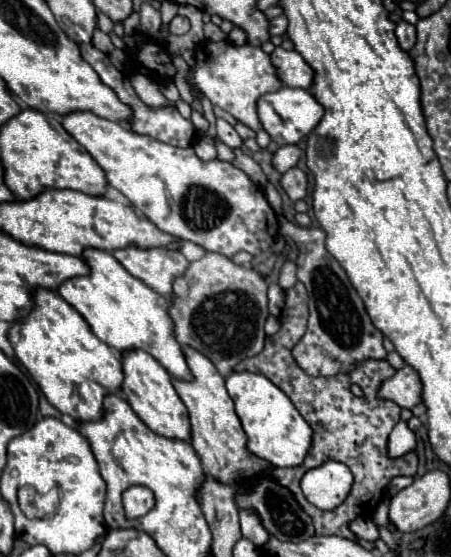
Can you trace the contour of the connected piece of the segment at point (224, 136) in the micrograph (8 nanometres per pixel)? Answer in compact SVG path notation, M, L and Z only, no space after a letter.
M217 119L217 137L219 137L225 145L229 145L231 149L241 147L241 137L237 135L237 131L235 131L225 119Z

